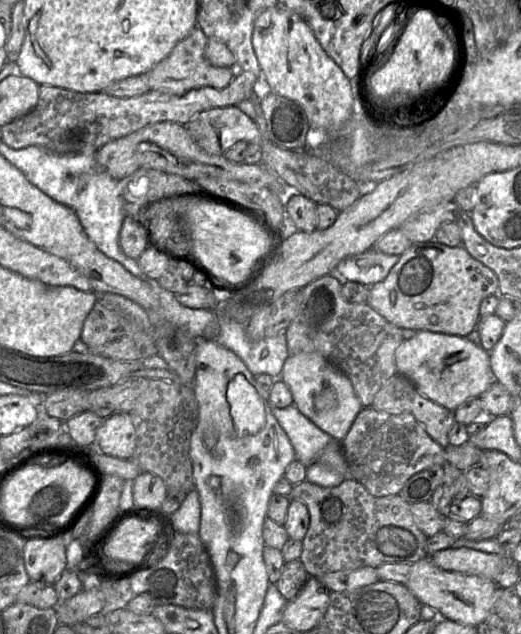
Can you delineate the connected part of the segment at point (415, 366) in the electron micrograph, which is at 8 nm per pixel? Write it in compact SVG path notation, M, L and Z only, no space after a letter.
M418 331L396 349L395 363L397 374L409 379L426 398L451 411L468 399L480 397L496 382L490 353L467 337Z

